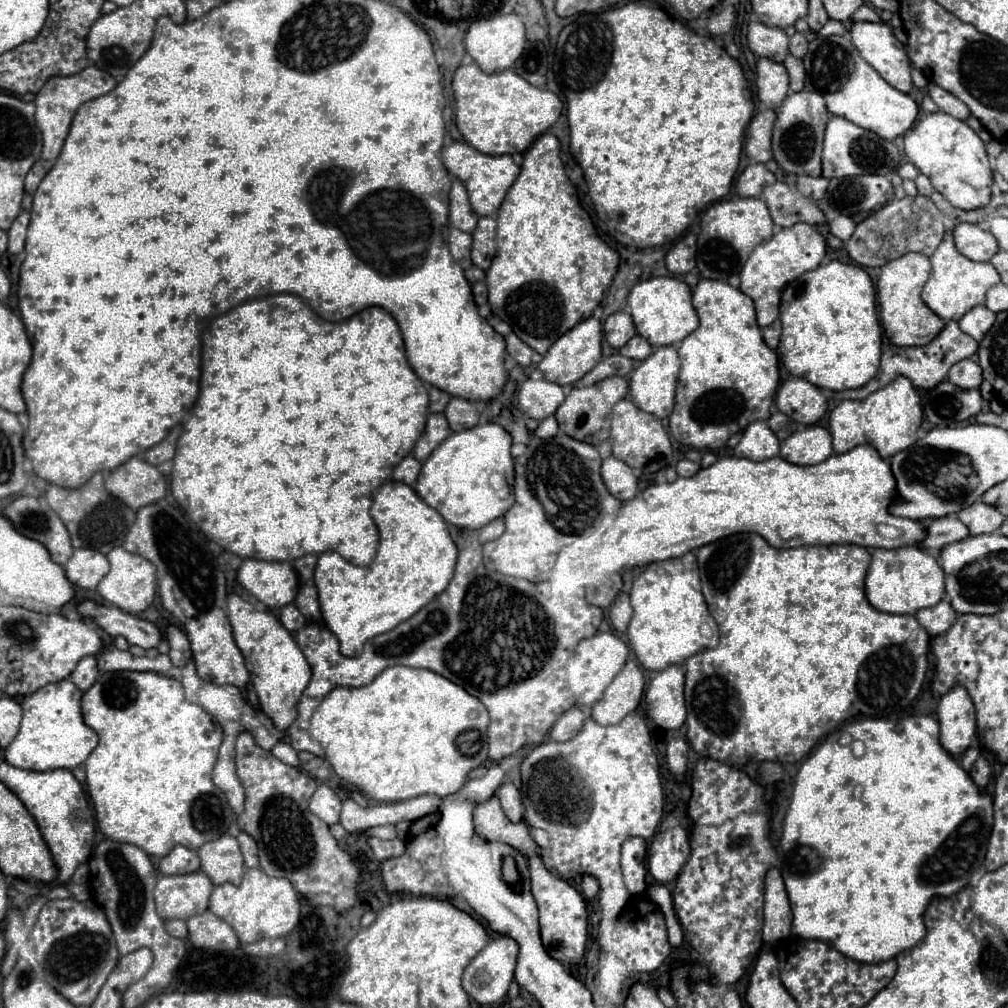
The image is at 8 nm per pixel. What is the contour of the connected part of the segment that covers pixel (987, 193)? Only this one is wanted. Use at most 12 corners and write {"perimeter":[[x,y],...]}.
{"perimeter":[[947,113],[905,133],[905,155],[959,209],[991,199],[979,135]]}

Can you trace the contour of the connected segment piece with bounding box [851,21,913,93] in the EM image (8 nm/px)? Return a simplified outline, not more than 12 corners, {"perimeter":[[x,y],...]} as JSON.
{"perimeter":[[853,23],[861,57],[895,89],[913,91],[905,45],[887,23]]}

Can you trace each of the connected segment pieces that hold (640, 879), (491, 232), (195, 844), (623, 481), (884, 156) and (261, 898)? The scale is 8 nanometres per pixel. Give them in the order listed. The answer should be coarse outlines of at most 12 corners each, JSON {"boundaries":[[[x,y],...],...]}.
{"boundaries":[[[627,839],[621,869],[631,895],[645,893],[645,839]],[[479,217],[471,259],[487,269],[497,251],[495,219]],[[153,671],[83,693],[103,835],[165,857],[227,833],[223,731]],[[603,459],[601,477],[619,501],[637,495],[637,477],[627,463]],[[843,117],[825,129],[823,177],[887,175],[897,145]],[[247,869],[213,889],[209,911],[241,945],[299,923],[287,879]]]}

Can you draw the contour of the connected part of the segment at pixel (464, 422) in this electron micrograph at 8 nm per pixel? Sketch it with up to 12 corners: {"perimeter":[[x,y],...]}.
{"perimeter":[[451,397],[445,409],[451,431],[481,421],[475,403]]}

